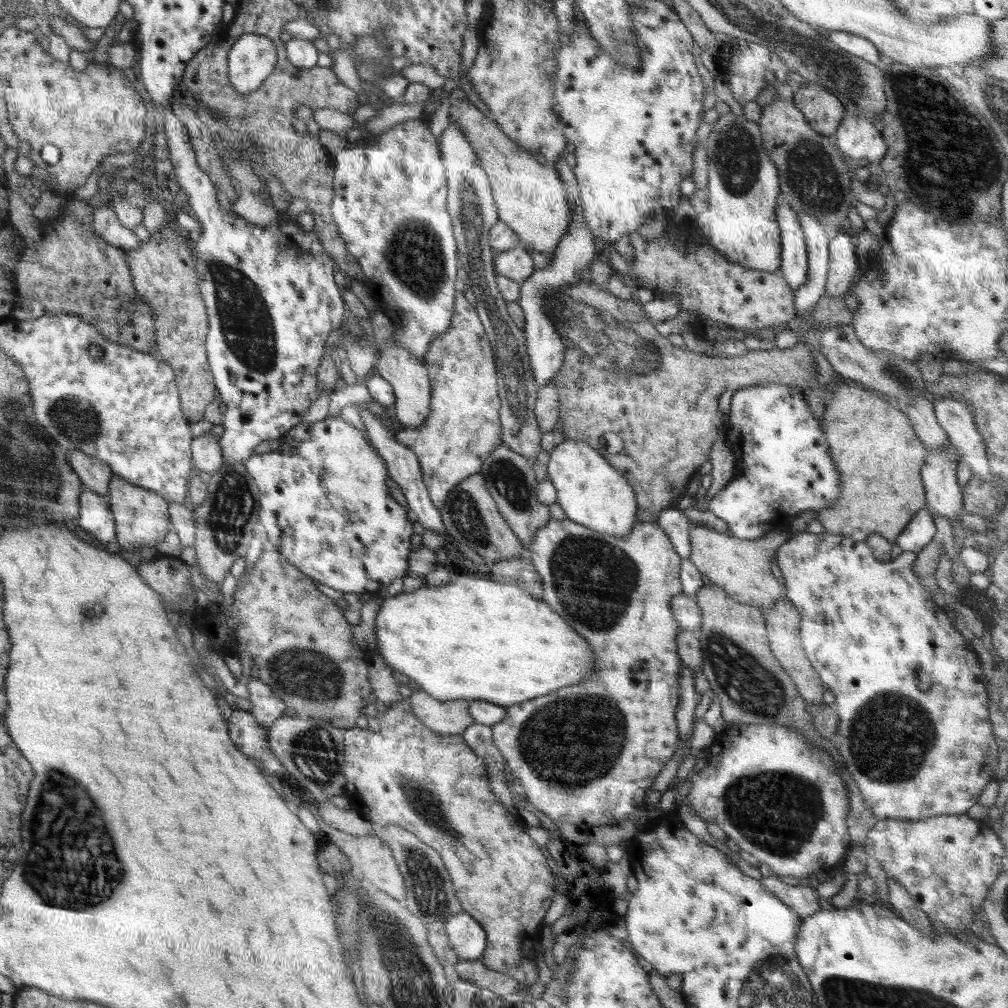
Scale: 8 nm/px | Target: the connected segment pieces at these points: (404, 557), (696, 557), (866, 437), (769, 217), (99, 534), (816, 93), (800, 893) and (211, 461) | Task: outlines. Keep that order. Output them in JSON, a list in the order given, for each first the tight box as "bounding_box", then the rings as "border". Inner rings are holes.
[{"bounding_box":[244,414,414,594],"border":[[[338,414],[336,416],[327,415],[322,422],[316,422],[316,424],[302,424],[300,422],[280,439],[282,444],[278,449],[260,455],[253,454],[252,458],[244,463],[260,491],[259,522],[266,530],[266,540],[270,541],[280,551],[280,554],[288,559],[290,564],[320,584],[325,584],[343,593],[361,594],[372,591],[385,593],[387,586],[390,586],[394,580],[404,578],[407,575],[408,557],[412,552],[411,538],[414,531],[412,530],[413,522],[408,518],[408,511],[398,504],[386,486],[389,474],[383,458],[377,454],[369,442],[366,442],[366,438],[358,428],[346,422]]]},{"bounding_box":[690,525,790,609],"border":[[[692,525],[690,561],[710,582],[722,587],[731,599],[761,609],[774,608],[774,602],[785,596],[785,587],[774,578],[770,560],[780,544],[790,535],[789,530],[772,531],[758,539],[741,539],[718,532],[712,526]]]},{"bounding_box":[818,381,928,542],"border":[[[837,381],[833,386],[833,394],[820,418],[820,428],[836,472],[840,474],[840,498],[832,506],[818,509],[818,522],[828,533],[846,535],[858,542],[863,542],[874,534],[895,541],[910,519],[925,508],[926,498],[924,485],[920,480],[920,468],[926,461],[928,452],[902,407],[882,400],[855,382]]]},{"bounding_box":[695,111,782,273],"border":[[[729,111],[727,114],[719,115],[720,117],[718,117],[714,123],[710,124],[712,128],[710,130],[711,133],[708,134],[708,137],[702,142],[702,147],[706,150],[706,152],[708,152],[708,185],[706,189],[706,193],[708,195],[708,210],[706,212],[699,213],[695,222],[701,229],[703,236],[709,241],[713,248],[724,255],[724,259],[728,259],[728,261],[734,264],[742,265],[744,268],[776,273],[780,270],[780,255],[782,252],[780,230],[775,214],[779,208],[778,199],[781,196],[781,185],[777,166],[770,161],[770,157],[768,156],[768,153],[766,153],[766,144],[764,144],[761,137],[759,123],[747,120],[744,115],[734,114],[732,111]]]},{"bounding_box":[78,489,116,543],"border":[[[86,489],[81,494],[81,518],[78,525],[99,543],[116,541],[116,524],[108,498]]]},{"bounding_box":[793,81,846,135],"border":[[[812,81],[795,86],[793,101],[803,112],[807,124],[821,135],[834,134],[846,115],[840,99]]]},{"bounding_box":[763,876,822,919],"border":[[[766,876],[763,884],[774,896],[780,898],[784,904],[788,904],[792,910],[795,910],[796,914],[801,916],[802,919],[822,909],[818,894],[811,887],[800,886],[797,882],[794,882],[796,886],[788,886],[774,876]]]},{"bounding_box":[191,433,225,475],"border":[[[212,433],[193,437],[191,443],[193,466],[210,475],[216,472],[225,463],[219,441],[220,435],[212,435]]]}]

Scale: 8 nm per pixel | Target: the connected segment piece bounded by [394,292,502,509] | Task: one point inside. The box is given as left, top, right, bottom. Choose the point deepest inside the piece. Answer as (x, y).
(463, 427)

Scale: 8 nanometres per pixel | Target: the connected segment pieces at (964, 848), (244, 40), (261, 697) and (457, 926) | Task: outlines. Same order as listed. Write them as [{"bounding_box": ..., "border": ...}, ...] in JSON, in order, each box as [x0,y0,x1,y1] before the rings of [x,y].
[{"bounding_box":[863,813,1004,935],"border":[[[966,813],[932,816],[924,820],[880,820],[868,831],[863,846],[867,856],[878,858],[887,878],[900,882],[927,918],[942,924],[952,935],[970,930],[974,912],[981,910],[986,894],[1004,869],[1004,843],[992,830],[991,822],[972,819]]]},{"bounding_box":[227,33,278,94],"border":[[[248,33],[232,41],[227,50],[227,78],[231,90],[246,94],[260,88],[278,59],[272,39]]]},{"bounding_box":[246,679,287,732],"border":[[[246,679],[246,686],[248,687],[249,700],[252,704],[250,712],[254,715],[256,723],[260,723],[266,729],[266,732],[269,732],[270,725],[282,717],[287,705],[262,679]]]},{"bounding_box":[443,910,487,960],"border":[[[462,910],[443,923],[448,942],[461,960],[479,959],[487,945],[487,934],[480,923]]]}]

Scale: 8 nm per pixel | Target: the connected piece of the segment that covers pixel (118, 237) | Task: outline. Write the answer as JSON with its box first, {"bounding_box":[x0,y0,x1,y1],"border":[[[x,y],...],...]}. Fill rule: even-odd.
{"bounding_box":[92,207,141,250],"border":[[[109,207],[92,208],[94,231],[111,245],[134,250],[140,246],[141,241],[134,232],[124,227],[118,220],[114,211]]]}

